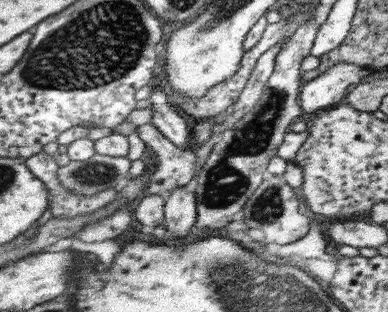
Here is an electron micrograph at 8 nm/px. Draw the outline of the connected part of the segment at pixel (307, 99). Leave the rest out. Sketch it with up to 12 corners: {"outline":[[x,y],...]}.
{"outline":[[340,61],[306,77],[298,103],[305,117],[336,104],[372,71]]}

